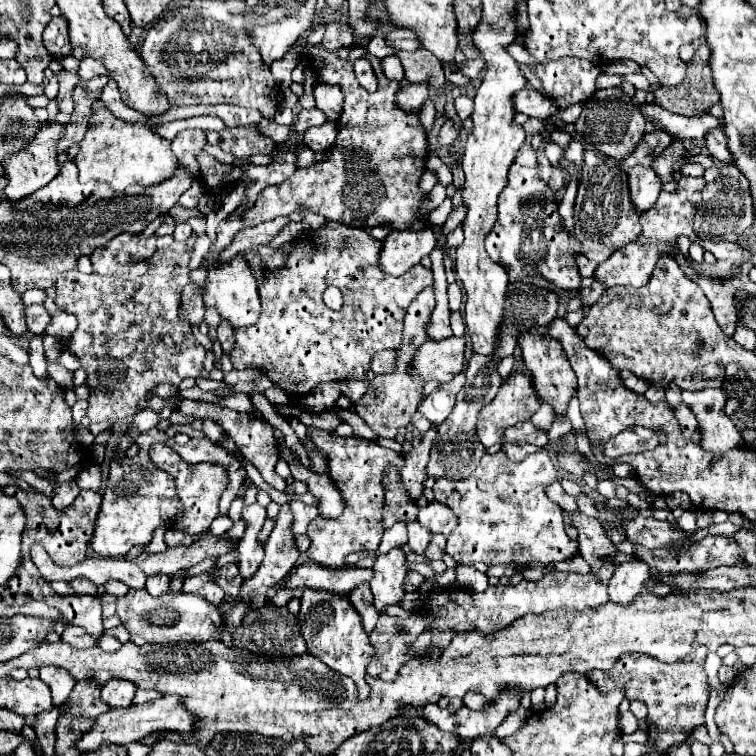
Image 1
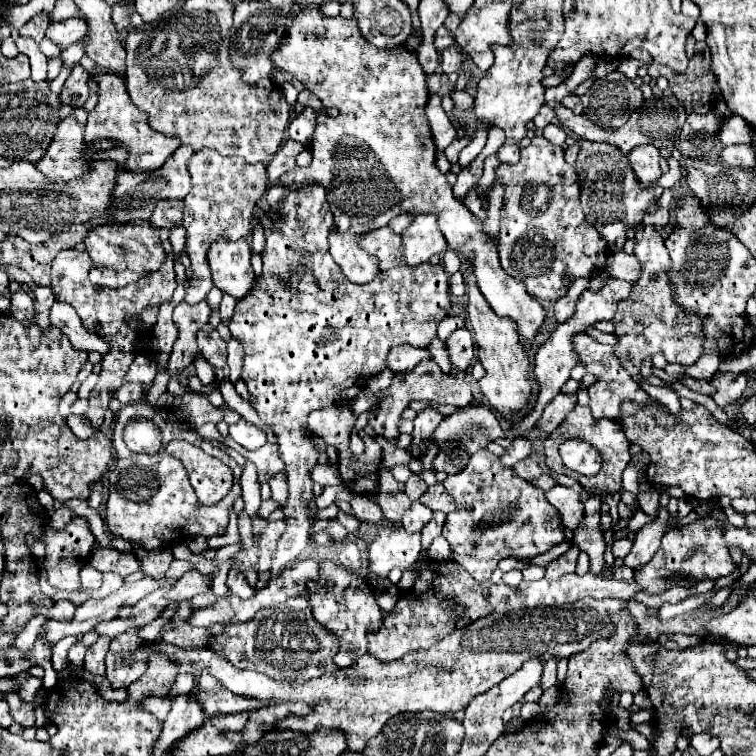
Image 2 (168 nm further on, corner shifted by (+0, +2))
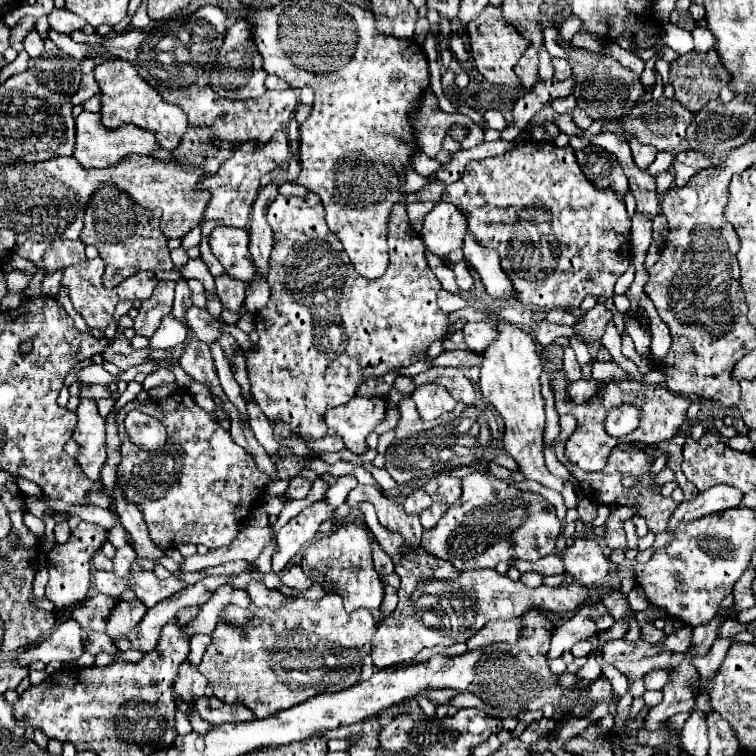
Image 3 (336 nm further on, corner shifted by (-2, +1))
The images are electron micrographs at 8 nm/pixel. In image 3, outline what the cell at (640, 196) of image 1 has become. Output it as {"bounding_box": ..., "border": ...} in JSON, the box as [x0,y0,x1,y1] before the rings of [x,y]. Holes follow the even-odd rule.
{"bounding_box":[629,138,657,170],"border":[[[631,138],[629,140],[629,146],[633,150],[633,158],[635,158],[635,164],[645,170],[653,160],[655,160],[655,154],[657,154],[657,148],[655,146],[647,146],[647,144],[641,144],[639,140]]]}

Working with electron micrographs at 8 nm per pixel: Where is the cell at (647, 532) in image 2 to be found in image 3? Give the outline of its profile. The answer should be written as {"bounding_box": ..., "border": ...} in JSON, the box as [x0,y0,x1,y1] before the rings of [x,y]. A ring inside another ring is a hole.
{"bounding_box":[669,486,743,530],"border":[[[713,486],[701,492],[695,500],[679,504],[679,508],[669,518],[669,530],[675,528],[679,522],[689,522],[695,518],[703,518],[707,514],[715,514],[729,508],[739,508],[743,500],[743,492],[735,490],[733,486]]]}

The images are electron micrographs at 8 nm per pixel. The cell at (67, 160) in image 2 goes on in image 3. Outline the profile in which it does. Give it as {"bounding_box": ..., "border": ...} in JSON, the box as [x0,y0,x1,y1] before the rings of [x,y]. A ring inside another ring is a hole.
{"bounding_box":[73,110,159,168],"border":[[[83,110],[77,116],[77,142],[75,142],[75,154],[73,158],[77,158],[77,162],[85,168],[111,168],[117,166],[119,162],[123,162],[123,158],[131,156],[131,154],[141,154],[141,156],[149,156],[155,150],[159,150],[159,144],[155,140],[155,132],[139,128],[139,126],[119,126],[119,128],[105,128],[101,124],[101,114],[93,114]]]}

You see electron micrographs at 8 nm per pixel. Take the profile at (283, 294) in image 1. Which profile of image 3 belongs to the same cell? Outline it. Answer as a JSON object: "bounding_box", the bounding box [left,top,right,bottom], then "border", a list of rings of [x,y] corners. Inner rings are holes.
{"bounding_box":[245,192,447,438],"border":[[[313,192],[305,194],[305,196],[277,196],[275,202],[269,206],[267,210],[267,222],[273,230],[273,250],[271,250],[271,260],[269,260],[269,276],[267,282],[271,286],[271,300],[267,302],[267,306],[263,310],[259,310],[259,314],[255,316],[255,326],[257,326],[257,334],[259,334],[259,344],[257,344],[257,352],[245,352],[247,358],[247,370],[249,370],[249,380],[251,380],[251,392],[255,402],[259,404],[259,408],[263,410],[263,414],[273,422],[273,420],[283,420],[287,422],[299,436],[315,436],[321,438],[327,434],[327,424],[323,422],[323,414],[329,408],[341,406],[345,402],[349,402],[355,392],[357,386],[361,384],[361,380],[371,378],[371,376],[383,376],[389,370],[393,370],[395,366],[409,366],[421,358],[425,358],[425,350],[429,348],[429,344],[433,344],[435,340],[439,340],[441,336],[445,336],[447,330],[447,316],[445,312],[439,310],[437,306],[437,292],[441,290],[441,282],[435,278],[435,274],[431,272],[431,268],[427,266],[425,260],[425,246],[423,240],[413,232],[413,228],[409,226],[407,220],[407,210],[405,204],[395,204],[391,214],[389,214],[389,222],[387,222],[387,244],[389,244],[389,268],[385,270],[385,274],[377,280],[365,280],[363,276],[359,276],[359,272],[355,268],[351,268],[349,258],[339,242],[339,238],[335,238],[335,234],[331,234],[331,230],[327,228],[325,222],[325,210],[321,206],[321,198],[315,196]]]}

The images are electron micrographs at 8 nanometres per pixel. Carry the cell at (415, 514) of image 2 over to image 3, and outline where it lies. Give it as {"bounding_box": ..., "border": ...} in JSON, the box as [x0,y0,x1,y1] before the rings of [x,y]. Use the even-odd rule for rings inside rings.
{"bounding_box":[405,488,433,514],"border":[[[415,488],[405,498],[405,510],[407,514],[421,514],[431,506],[431,502],[433,502],[431,496],[423,488]]]}

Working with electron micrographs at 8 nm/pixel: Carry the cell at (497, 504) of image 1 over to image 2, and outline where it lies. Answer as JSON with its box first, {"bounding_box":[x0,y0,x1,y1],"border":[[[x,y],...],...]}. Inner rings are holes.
{"bounding_box":[443,451,563,581],"border":[[[477,451],[471,455],[469,465],[457,473],[451,475],[443,481],[443,487],[447,489],[449,495],[453,495],[457,509],[453,513],[447,515],[445,527],[443,527],[443,537],[451,543],[453,549],[453,559],[471,573],[471,577],[475,581],[489,581],[491,573],[495,571],[497,561],[513,557],[513,559],[529,559],[535,555],[541,555],[545,551],[549,551],[551,547],[563,543],[563,525],[561,525],[561,517],[557,513],[557,509],[553,509],[553,505],[549,505],[543,489],[535,487],[531,481],[521,479],[519,475],[515,475],[515,471],[511,467],[505,467],[499,457],[491,451]]]}

